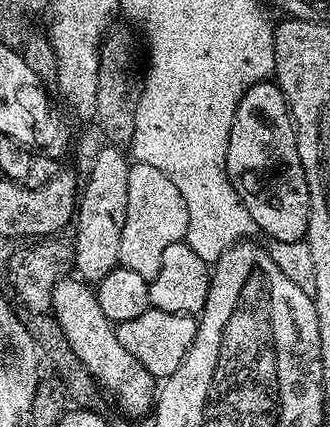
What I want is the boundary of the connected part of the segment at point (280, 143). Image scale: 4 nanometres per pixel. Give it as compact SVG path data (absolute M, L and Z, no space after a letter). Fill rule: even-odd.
M274 82L252 84L240 98L240 106L234 115L232 130L228 138L226 151L226 177L232 182L238 197L244 202L244 210L252 218L259 233L270 236L271 241L296 242L306 239L308 218L310 217L310 195L308 178L300 162L298 143L294 133L294 121L290 118L290 108L286 104L286 95Z

